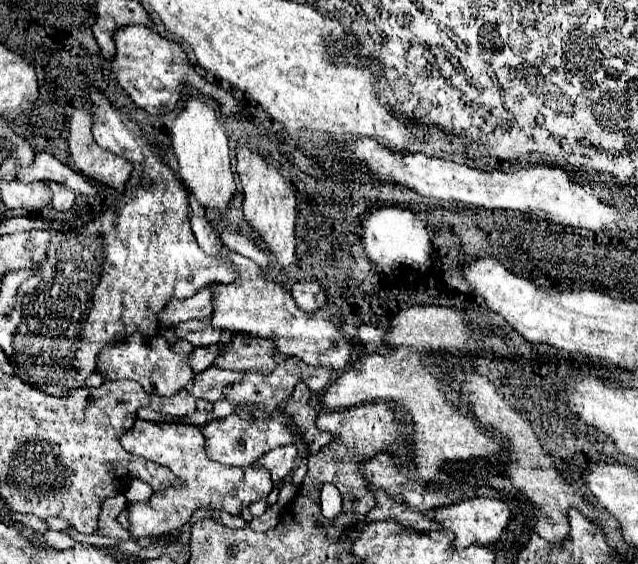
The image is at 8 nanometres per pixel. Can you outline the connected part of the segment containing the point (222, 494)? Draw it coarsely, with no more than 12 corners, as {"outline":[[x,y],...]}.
{"outline":[[136,419],[122,447],[184,485],[128,503],[130,533],[160,537],[196,509],[240,515],[268,471],[204,453],[196,425]]}

